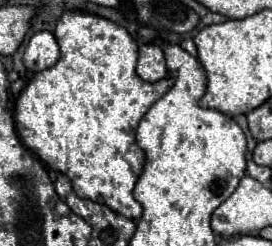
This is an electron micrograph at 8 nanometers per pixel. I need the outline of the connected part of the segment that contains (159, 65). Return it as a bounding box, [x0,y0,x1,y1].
[137,43,167,83]

